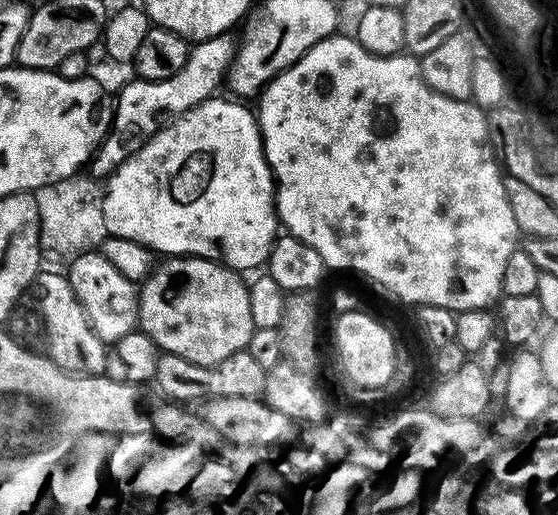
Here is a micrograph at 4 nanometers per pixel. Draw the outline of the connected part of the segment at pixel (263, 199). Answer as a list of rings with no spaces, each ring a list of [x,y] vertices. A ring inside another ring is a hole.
[[[220,97],[207,98],[206,101],[198,104],[194,109],[179,115],[171,123],[173,126],[169,130],[167,128],[157,130],[117,170],[113,170],[111,174],[107,175],[104,212],[108,233],[111,237],[134,240],[138,244],[148,246],[160,256],[196,256],[201,253],[200,242],[205,242],[213,250],[211,253],[219,261],[223,262],[225,266],[231,266],[237,272],[252,270],[255,266],[263,267],[267,263],[272,251],[272,245],[274,245],[278,237],[278,231],[276,231],[276,226],[278,230],[278,213],[276,211],[276,184],[272,177],[272,169],[268,166],[268,161],[264,155],[264,142],[260,138],[260,124],[256,121],[255,113],[251,109],[248,111],[244,107],[247,105],[243,101],[232,100],[236,102],[227,102],[226,99]]]

